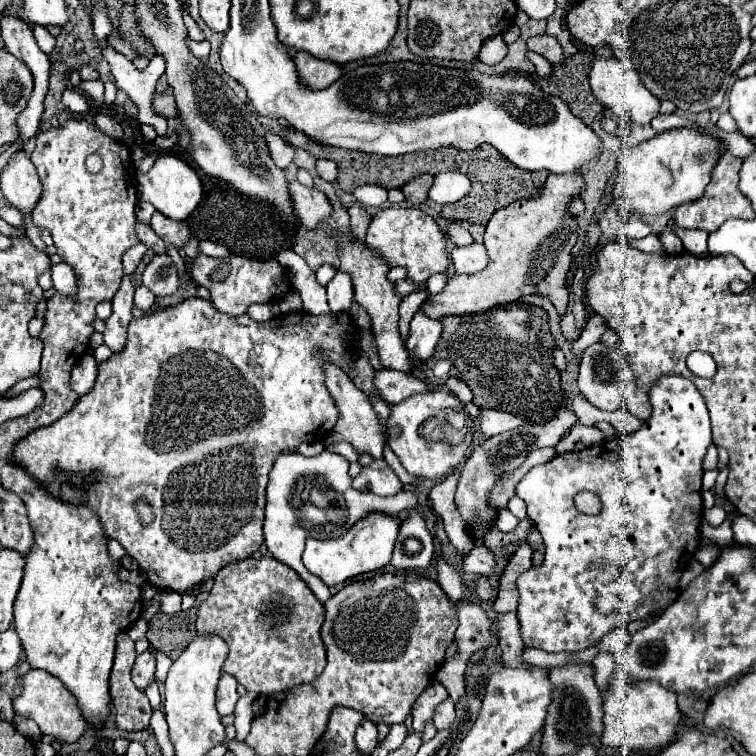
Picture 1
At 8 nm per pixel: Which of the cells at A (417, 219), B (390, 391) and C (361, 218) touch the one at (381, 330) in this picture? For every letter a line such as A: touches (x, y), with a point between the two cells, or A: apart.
A: touches (375, 255)
B: touches (398, 370)
C: touches (355, 241)

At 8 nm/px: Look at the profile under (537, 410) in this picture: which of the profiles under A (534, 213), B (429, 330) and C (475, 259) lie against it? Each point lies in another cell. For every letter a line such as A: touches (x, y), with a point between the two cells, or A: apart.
A: touches (480, 312)
B: touches (439, 343)
C: apart

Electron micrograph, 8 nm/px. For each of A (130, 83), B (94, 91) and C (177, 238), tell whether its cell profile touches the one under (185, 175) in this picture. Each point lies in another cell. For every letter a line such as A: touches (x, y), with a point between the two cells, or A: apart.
A: apart
B: apart
C: touches (170, 217)

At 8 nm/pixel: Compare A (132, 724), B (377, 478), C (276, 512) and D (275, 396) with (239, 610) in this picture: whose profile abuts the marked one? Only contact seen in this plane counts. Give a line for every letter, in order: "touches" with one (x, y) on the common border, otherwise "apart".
A: apart
B: apart
C: touches (298, 575)
D: touches (231, 563)

